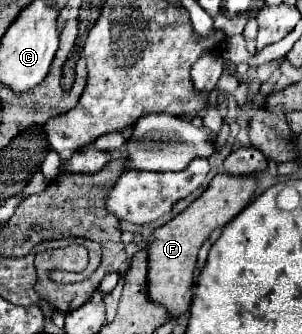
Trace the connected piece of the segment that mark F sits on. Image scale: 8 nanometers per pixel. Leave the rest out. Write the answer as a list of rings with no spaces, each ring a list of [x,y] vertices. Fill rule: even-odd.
[[[215,175],[201,197],[197,197],[185,211],[181,211],[169,223],[155,229],[149,237],[149,297],[155,303],[161,303],[171,317],[181,317],[191,305],[199,247],[211,235],[213,229],[227,225],[249,203],[253,191],[255,177]]]

